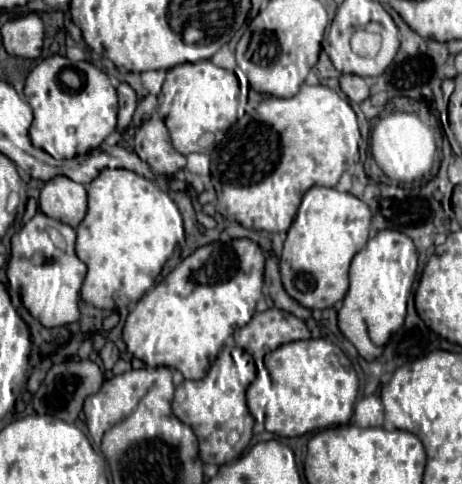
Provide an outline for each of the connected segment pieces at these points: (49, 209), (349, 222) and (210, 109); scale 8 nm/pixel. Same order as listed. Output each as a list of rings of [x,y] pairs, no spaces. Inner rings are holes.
[[[58,175],[42,187],[40,209],[52,219],[78,227],[86,215],[86,189],[80,183]]]
[[[312,187],[298,207],[280,255],[280,277],[286,293],[314,311],[344,299],[350,261],[368,241],[370,217],[370,209],[358,197],[328,187]]]
[[[211,58],[170,69],[162,87],[159,113],[164,117],[176,151],[182,155],[196,153],[200,148],[203,152],[210,152],[216,131],[227,133],[232,127],[246,127],[249,123],[245,117],[248,93],[248,78],[237,64],[234,71],[228,71],[216,67]]]

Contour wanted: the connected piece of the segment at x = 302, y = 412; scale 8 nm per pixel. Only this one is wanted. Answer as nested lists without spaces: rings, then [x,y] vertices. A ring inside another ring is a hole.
[[[308,339],[280,345],[264,357],[260,366],[256,366],[248,352],[238,347],[232,349],[230,357],[234,357],[238,363],[240,375],[244,375],[242,379],[254,381],[246,387],[248,409],[256,423],[263,424],[268,432],[298,437],[316,429],[344,425],[350,421],[358,395],[358,377],[344,351],[340,351],[340,347],[332,345],[330,341]],[[248,361],[254,363],[254,379],[252,369],[248,369]]]

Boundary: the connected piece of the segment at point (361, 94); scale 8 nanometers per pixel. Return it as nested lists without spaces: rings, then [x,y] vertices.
[[[342,75],[340,77],[340,87],[348,95],[348,99],[352,99],[356,103],[362,103],[370,95],[370,89],[368,89],[366,81],[358,75]]]

